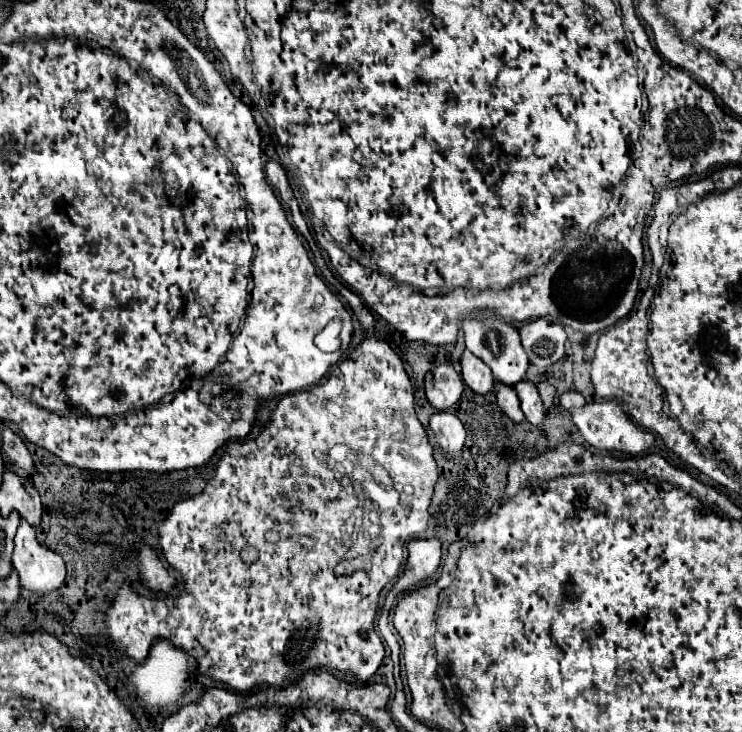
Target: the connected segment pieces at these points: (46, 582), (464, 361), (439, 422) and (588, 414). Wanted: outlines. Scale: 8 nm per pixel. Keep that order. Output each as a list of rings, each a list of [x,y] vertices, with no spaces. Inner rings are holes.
[[[25,519],[15,535],[13,567],[19,571],[21,585],[31,591],[55,591],[65,581],[63,557],[37,541],[35,529]]]
[[[467,349],[461,355],[461,375],[463,381],[479,395],[491,393],[493,391],[493,375],[491,371],[485,367],[485,363],[481,359],[477,359],[475,355],[471,355]]]
[[[439,411],[439,413],[431,415],[429,427],[435,433],[437,443],[445,451],[459,451],[459,449],[463,449],[463,443],[465,443],[465,427],[463,427],[463,423],[453,413]]]
[[[593,401],[581,409],[571,409],[573,423],[577,425],[583,439],[599,451],[621,451],[625,455],[643,455],[653,445],[653,435],[639,429],[617,401]]]

